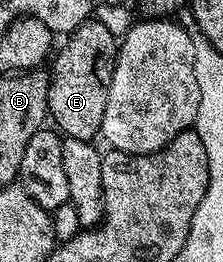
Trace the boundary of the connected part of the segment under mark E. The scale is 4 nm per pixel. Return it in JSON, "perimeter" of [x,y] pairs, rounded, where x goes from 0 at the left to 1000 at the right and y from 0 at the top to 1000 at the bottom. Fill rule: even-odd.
{"perimeter":[[[399,65],[350,115],[318,122],[291,149],[305,153],[274,179],[265,168],[224,240],[215,435],[229,466],[251,466],[247,481],[300,527],[413,538],[448,515],[457,431],[475,431],[484,340],[471,305],[448,305],[448,286],[493,294],[511,279],[529,149],[430,65]]]}

